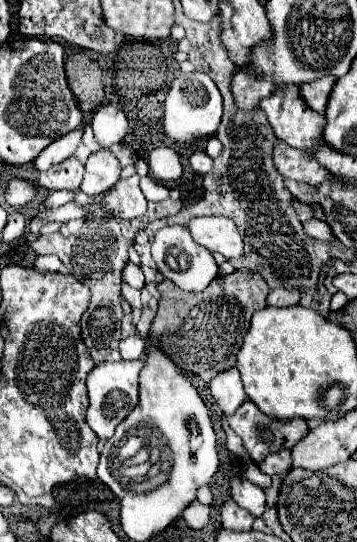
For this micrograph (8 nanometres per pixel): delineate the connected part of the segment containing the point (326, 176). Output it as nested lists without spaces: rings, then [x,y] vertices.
[[[283,140],[275,142],[273,148],[273,162],[277,172],[283,178],[291,178],[297,182],[305,182],[313,188],[321,186],[323,182],[333,180],[335,176],[321,168],[321,164],[315,160],[315,152],[313,150],[297,150],[293,146],[287,146]]]

